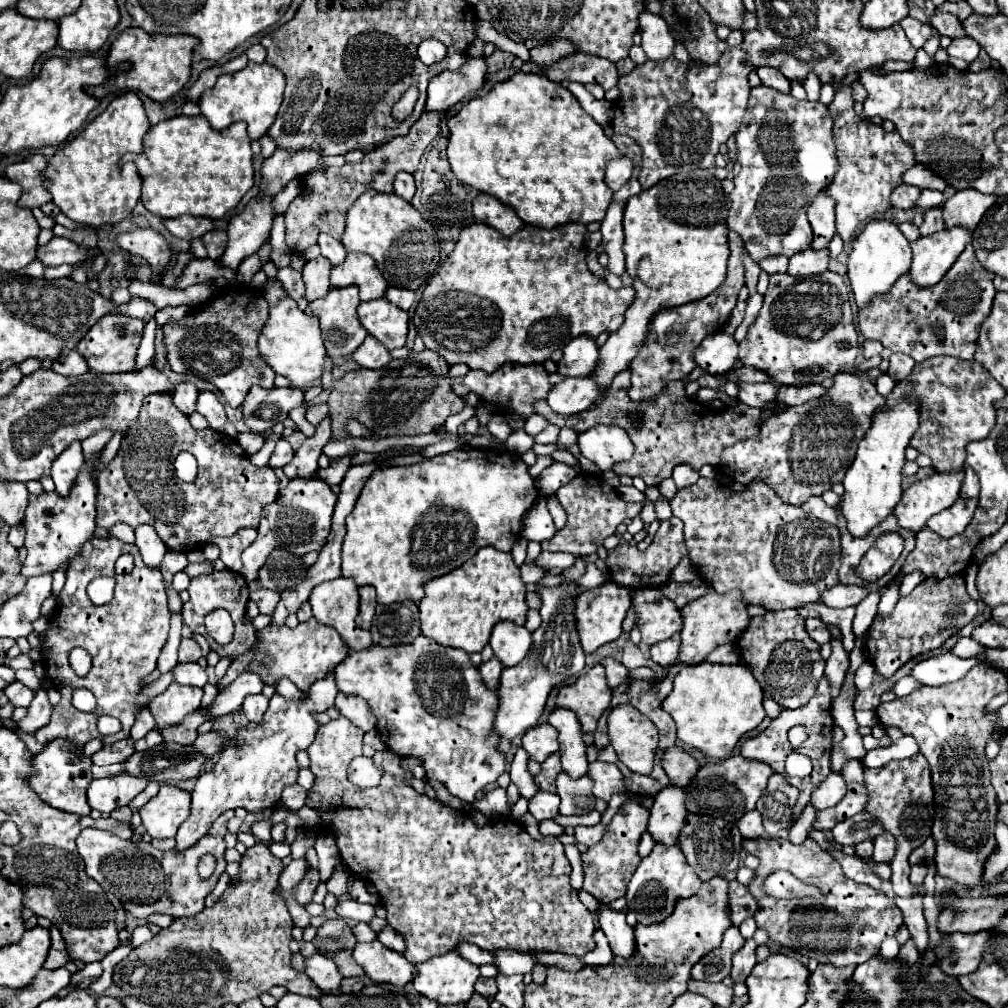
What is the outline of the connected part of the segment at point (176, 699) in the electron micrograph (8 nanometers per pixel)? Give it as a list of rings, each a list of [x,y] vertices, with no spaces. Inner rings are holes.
[[[171,682],[169,688],[149,702],[149,710],[157,722],[157,730],[163,726],[179,726],[187,714],[199,710],[203,690],[195,686],[181,686]]]

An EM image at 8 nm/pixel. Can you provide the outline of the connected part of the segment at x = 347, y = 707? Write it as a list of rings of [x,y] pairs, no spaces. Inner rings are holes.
[[[339,692],[335,698],[335,706],[343,716],[347,716],[363,732],[369,732],[375,728],[375,714],[371,714],[371,708],[367,708],[367,702],[363,702],[363,698],[355,694]]]

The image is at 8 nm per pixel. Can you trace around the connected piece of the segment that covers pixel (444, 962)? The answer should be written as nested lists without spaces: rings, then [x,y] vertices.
[[[447,952],[419,964],[413,986],[421,996],[437,1004],[461,1004],[471,998],[477,978],[479,966],[455,952]]]

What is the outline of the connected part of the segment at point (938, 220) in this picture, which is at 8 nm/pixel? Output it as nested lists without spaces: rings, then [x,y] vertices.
[[[937,206],[937,208],[931,208],[925,212],[925,222],[921,224],[919,232],[921,232],[921,236],[929,236],[929,234],[935,234],[943,228],[945,228],[943,212],[941,212],[941,206]]]

